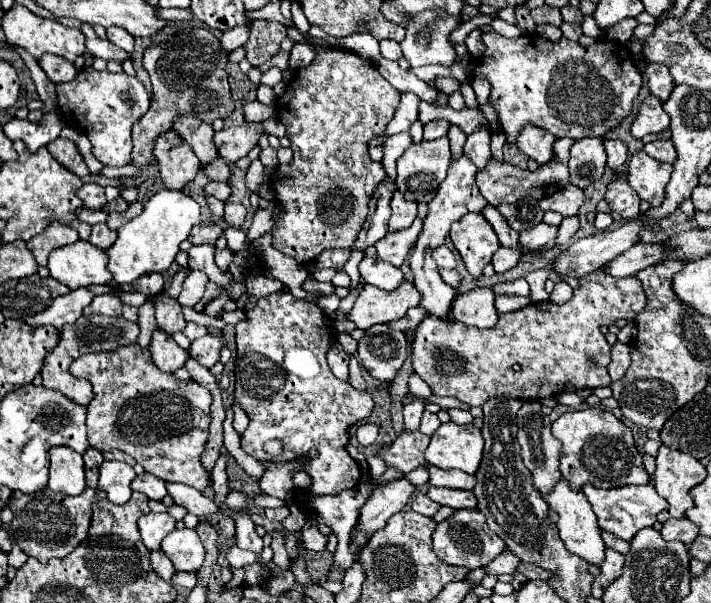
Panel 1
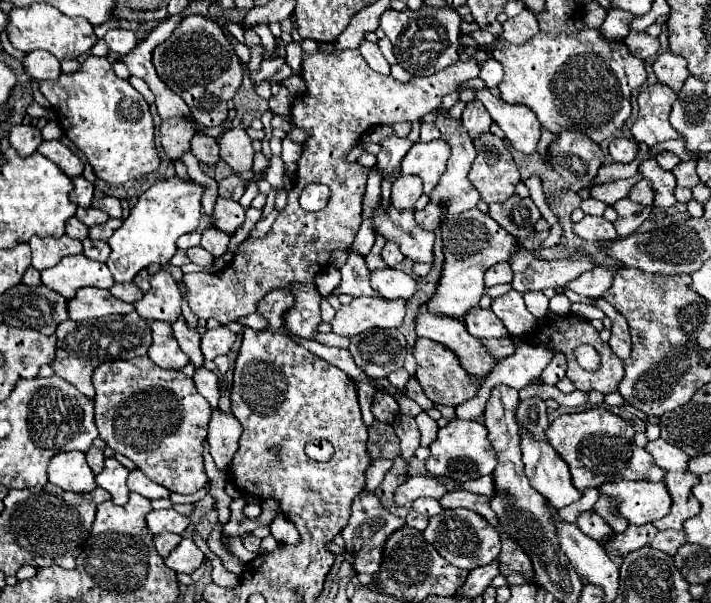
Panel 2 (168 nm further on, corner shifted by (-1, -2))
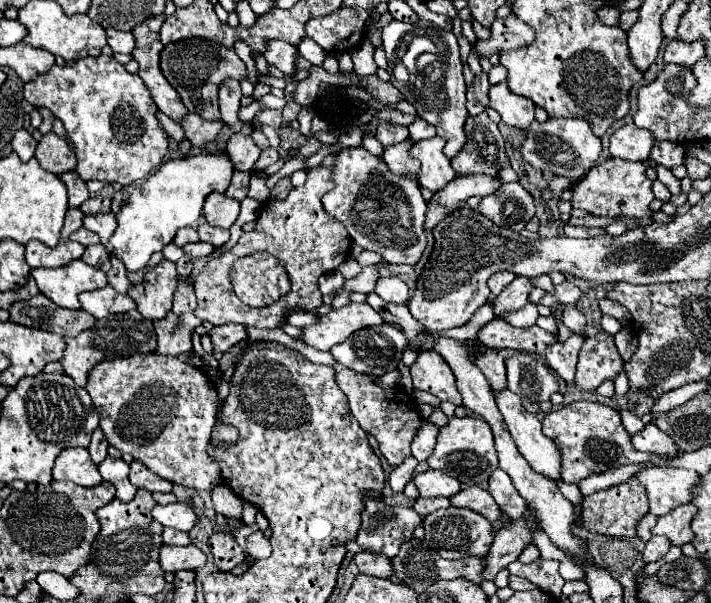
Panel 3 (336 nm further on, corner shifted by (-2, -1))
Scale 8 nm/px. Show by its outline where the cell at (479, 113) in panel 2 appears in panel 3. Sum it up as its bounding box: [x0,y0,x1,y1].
[466,72,490,116]

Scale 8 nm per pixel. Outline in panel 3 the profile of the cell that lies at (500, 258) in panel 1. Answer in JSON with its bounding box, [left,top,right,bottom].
[488,272,514,294]

